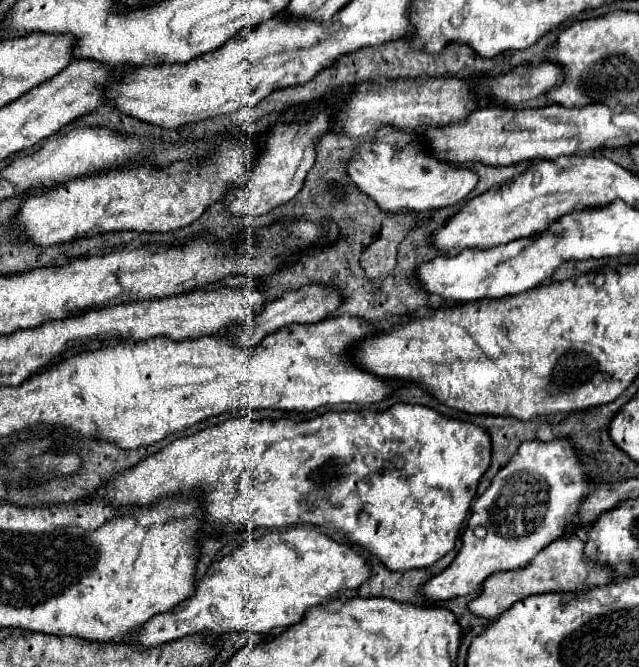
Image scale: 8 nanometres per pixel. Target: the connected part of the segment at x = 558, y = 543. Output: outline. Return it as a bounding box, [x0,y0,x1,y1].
[468,535,610,619]

